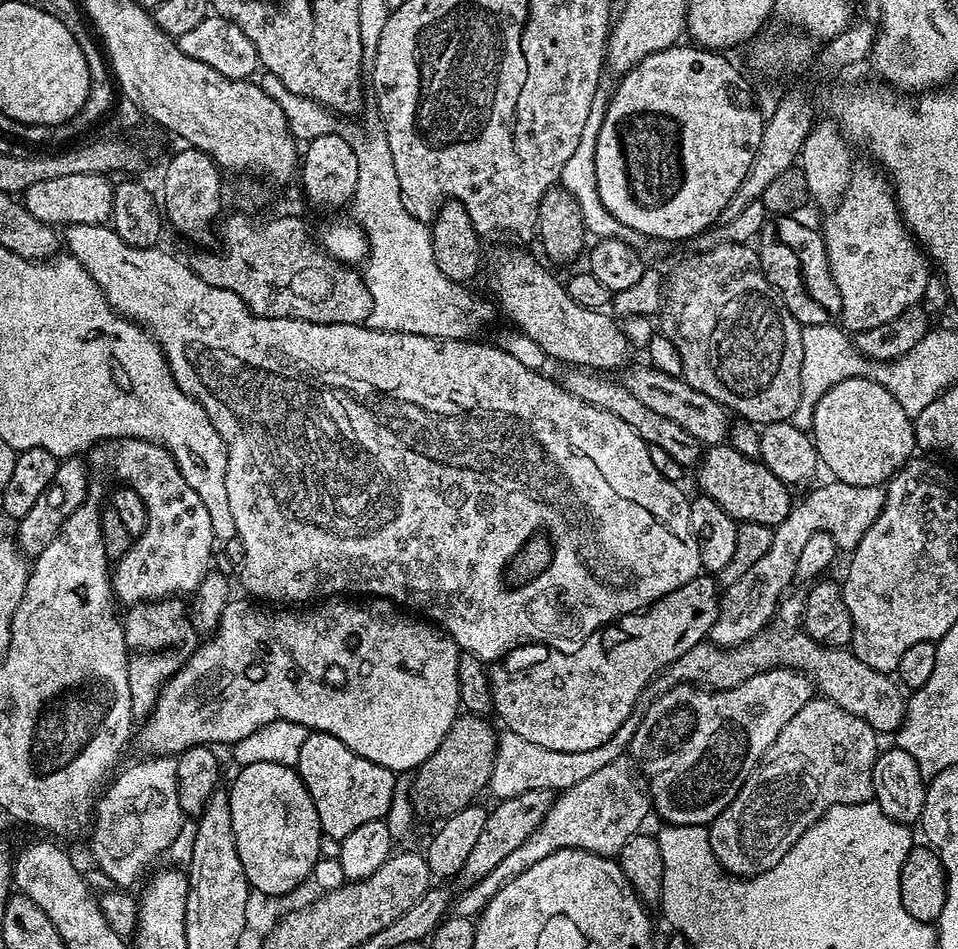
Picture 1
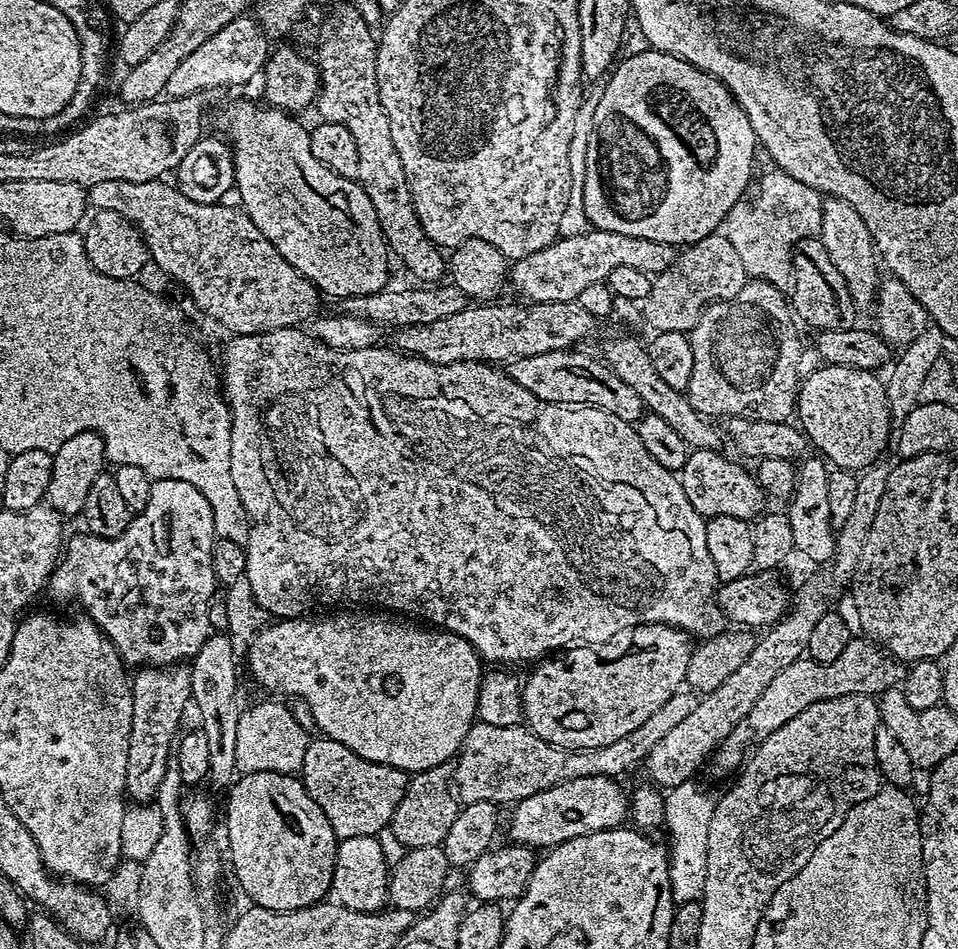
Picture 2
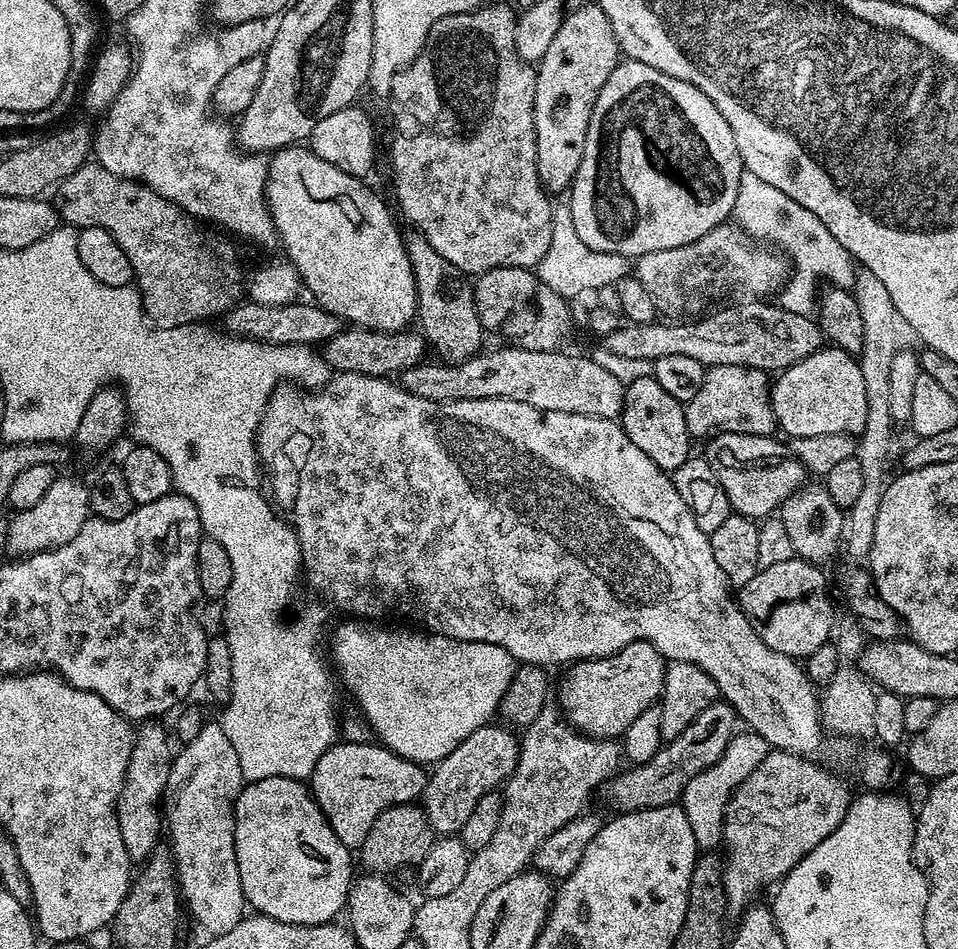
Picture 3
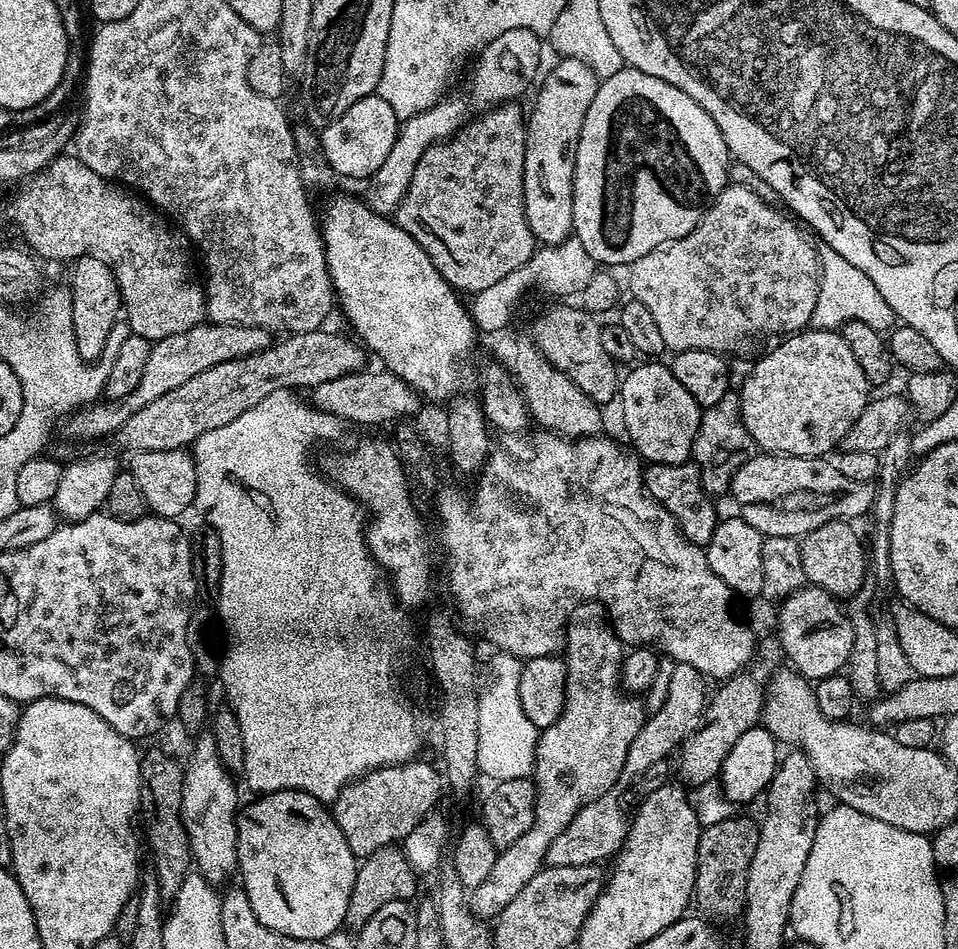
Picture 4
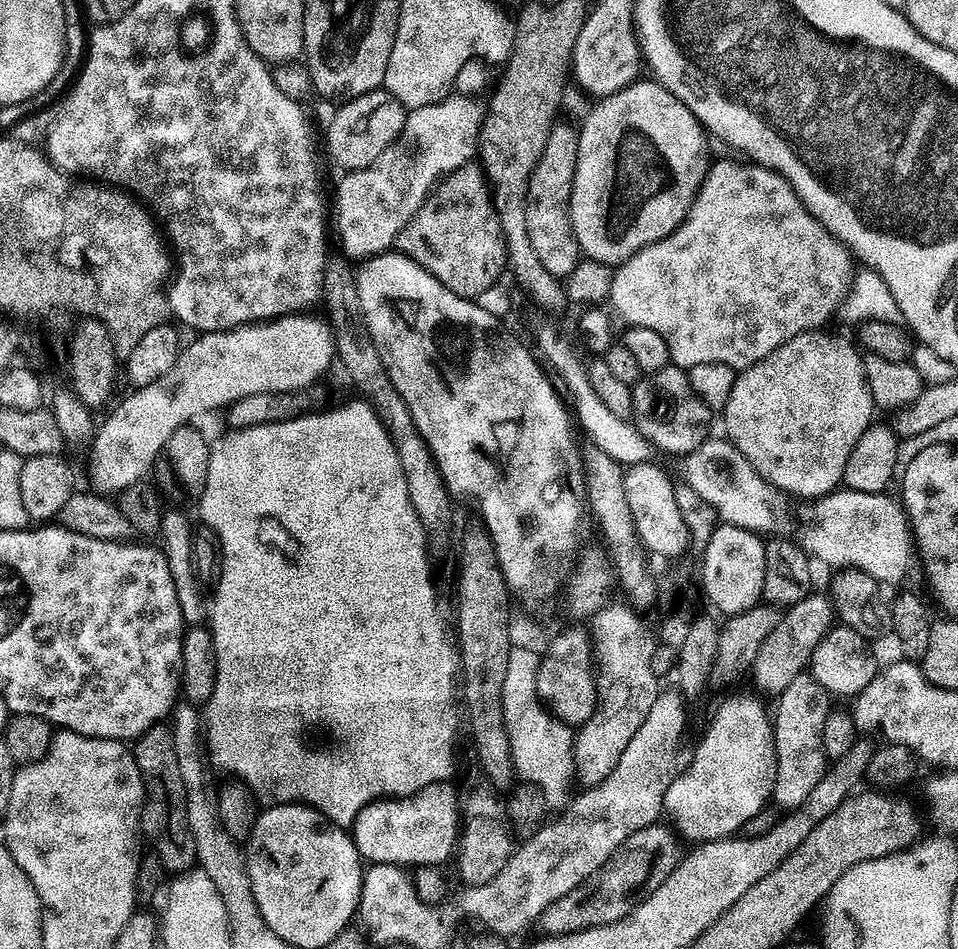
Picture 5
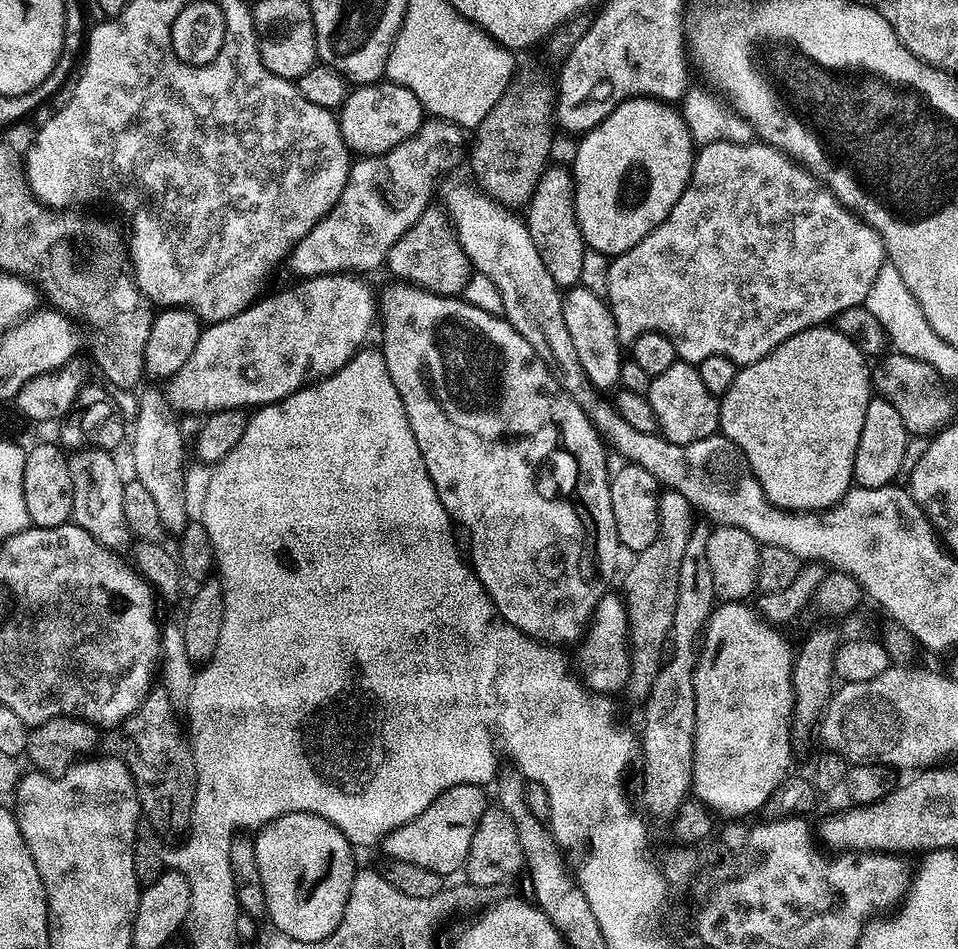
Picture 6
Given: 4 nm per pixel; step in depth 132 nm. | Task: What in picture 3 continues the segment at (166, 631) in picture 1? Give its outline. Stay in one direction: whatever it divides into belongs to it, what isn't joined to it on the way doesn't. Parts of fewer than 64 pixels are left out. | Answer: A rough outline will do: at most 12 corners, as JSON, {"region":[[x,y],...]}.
{"region":[[156,720],[139,725],[116,813],[127,854],[151,856],[172,761]]}

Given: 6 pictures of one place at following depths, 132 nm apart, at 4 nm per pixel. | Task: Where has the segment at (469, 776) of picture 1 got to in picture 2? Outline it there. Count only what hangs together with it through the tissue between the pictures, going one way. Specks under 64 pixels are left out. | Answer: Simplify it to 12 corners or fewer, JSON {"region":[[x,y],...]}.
{"region":[[454,772],[409,779],[392,815],[404,849],[441,846],[458,811]]}

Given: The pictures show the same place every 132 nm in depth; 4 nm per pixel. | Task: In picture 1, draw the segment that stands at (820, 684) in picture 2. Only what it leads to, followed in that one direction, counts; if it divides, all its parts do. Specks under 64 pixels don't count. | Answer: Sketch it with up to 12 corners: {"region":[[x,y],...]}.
{"region":[[812,679],[674,684],[630,756],[665,825],[707,825]]}

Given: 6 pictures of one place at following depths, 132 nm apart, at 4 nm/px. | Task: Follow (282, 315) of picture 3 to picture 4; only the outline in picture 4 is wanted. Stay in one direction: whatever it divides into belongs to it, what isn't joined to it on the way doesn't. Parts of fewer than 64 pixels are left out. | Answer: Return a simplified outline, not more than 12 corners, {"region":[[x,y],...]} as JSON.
{"region":[[201,322],[155,341],[136,413],[214,365],[252,356],[273,333]]}

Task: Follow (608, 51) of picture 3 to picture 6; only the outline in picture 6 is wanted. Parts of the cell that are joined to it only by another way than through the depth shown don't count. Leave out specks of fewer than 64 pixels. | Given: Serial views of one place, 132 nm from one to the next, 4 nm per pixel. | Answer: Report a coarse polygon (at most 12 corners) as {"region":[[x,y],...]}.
{"region":[[546,167],[526,205],[550,278],[575,288],[586,245],[567,167]]}

